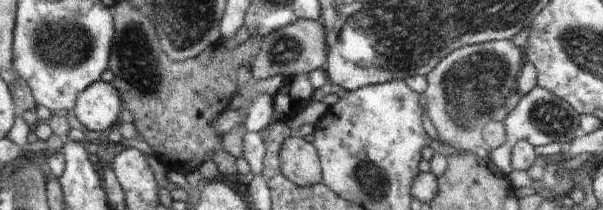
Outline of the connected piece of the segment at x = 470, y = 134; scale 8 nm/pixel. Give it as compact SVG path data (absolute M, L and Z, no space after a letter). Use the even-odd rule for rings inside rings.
M511 39L466 45L462 50L454 50L454 54L448 54L446 58L442 58L440 64L425 76L427 87L423 92L426 114L438 132L437 140L450 144L452 148L461 150L463 153L475 151L478 146L484 146L483 133L485 126L489 124L486 118L494 110L494 104L496 108L504 106L504 100L516 92L514 88L516 88L516 78L520 68L522 68L522 56L518 48L512 44Z

